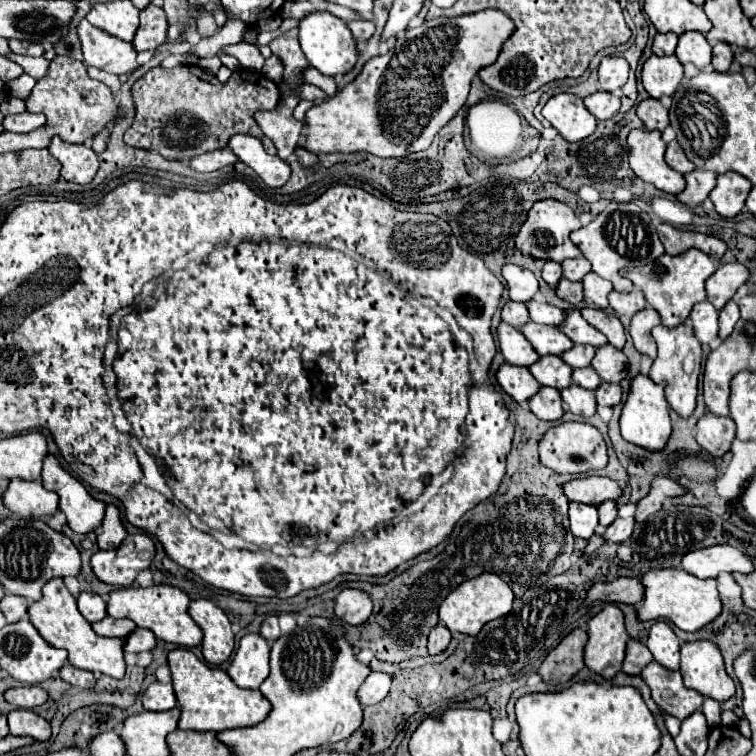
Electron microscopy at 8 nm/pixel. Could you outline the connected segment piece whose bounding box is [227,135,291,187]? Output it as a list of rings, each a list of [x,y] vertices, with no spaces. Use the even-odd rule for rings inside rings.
[[[233,135],[227,147],[239,157],[239,161],[249,165],[269,187],[281,187],[289,179],[289,165],[277,155],[267,155],[261,139],[251,135]]]

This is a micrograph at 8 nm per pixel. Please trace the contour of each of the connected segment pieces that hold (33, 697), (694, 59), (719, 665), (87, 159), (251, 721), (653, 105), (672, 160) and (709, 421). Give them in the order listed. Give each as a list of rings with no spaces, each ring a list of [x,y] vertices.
[[[29,685],[29,687],[11,687],[5,691],[5,701],[11,703],[13,707],[23,707],[23,709],[31,709],[37,705],[43,705],[47,701],[47,691],[43,691],[37,685]]]
[[[689,31],[679,37],[675,55],[681,63],[693,63],[699,69],[703,69],[711,63],[711,45],[707,43],[703,33]]]
[[[707,639],[687,641],[681,647],[681,675],[689,689],[725,701],[735,695],[735,683],[725,671],[719,647]]]
[[[51,139],[47,149],[61,163],[61,177],[67,181],[85,185],[99,169],[97,153],[87,145],[73,145],[65,143],[63,139]]]
[[[177,647],[169,653],[169,667],[173,675],[173,689],[177,695],[177,703],[181,705],[181,729],[193,731],[225,731],[235,727],[249,727],[263,721],[269,711],[271,703],[263,699],[259,689],[241,689],[233,683],[233,679],[215,667],[209,667],[193,651]]]
[[[649,97],[637,105],[637,117],[645,123],[647,129],[663,131],[669,125],[667,109],[659,103],[659,99],[653,99],[653,97]]]
[[[671,141],[671,143],[667,145],[665,161],[667,161],[675,171],[679,171],[679,173],[683,173],[683,175],[695,169],[695,165],[685,157],[685,153],[683,153],[683,149],[681,149],[681,145],[679,145],[677,141]]]
[[[705,415],[697,423],[697,443],[713,457],[721,457],[731,449],[731,441],[735,439],[735,421],[731,417],[715,417],[715,415]]]

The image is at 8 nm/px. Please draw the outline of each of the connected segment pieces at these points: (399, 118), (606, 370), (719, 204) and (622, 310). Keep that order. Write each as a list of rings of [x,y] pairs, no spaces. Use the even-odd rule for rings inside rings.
[[[483,9],[455,19],[439,17],[425,21],[417,29],[407,29],[391,51],[369,59],[363,65],[363,71],[345,89],[307,111],[305,123],[309,125],[309,133],[303,147],[311,153],[367,151],[377,157],[401,157],[427,149],[443,123],[453,119],[463,107],[471,79],[477,71],[495,63],[503,41],[513,33],[513,29],[513,21],[499,9]],[[427,105],[433,109],[431,117],[427,117]]]
[[[605,343],[603,347],[597,347],[591,365],[599,373],[599,377],[609,383],[619,383],[627,375],[625,373],[625,355],[619,349],[611,347],[609,343]]]
[[[727,171],[717,177],[717,185],[711,191],[709,199],[713,201],[717,211],[723,211],[723,215],[731,219],[743,209],[749,189],[749,179],[743,179],[743,175],[735,175],[735,171]]]
[[[633,289],[629,293],[619,293],[619,291],[611,291],[609,293],[609,305],[617,315],[627,315],[633,317],[637,311],[647,307],[647,301],[643,297],[643,293],[639,289]]]

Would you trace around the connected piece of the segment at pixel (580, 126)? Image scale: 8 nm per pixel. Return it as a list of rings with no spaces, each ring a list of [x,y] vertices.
[[[573,93],[553,95],[543,107],[543,117],[567,141],[581,141],[581,139],[589,137],[597,127],[595,115],[591,115],[587,111],[583,99]]]

